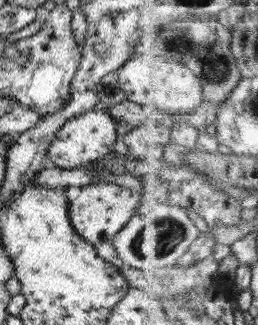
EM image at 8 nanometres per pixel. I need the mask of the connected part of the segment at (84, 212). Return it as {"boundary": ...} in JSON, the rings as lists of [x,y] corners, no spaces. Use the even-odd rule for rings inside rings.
{"boundary":[[[133,182],[123,188],[114,184],[90,183],[78,188],[68,201],[67,215],[73,230],[82,240],[97,246],[110,240],[128,222],[141,202],[141,194]]]}

